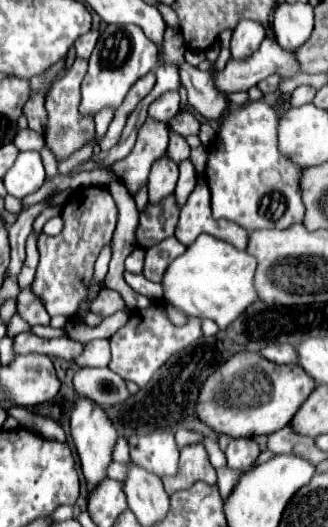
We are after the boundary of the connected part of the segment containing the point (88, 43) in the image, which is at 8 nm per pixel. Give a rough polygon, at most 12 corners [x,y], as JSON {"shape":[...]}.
{"shape":[[90,30],[74,44],[78,58],[88,60],[98,32]]}

